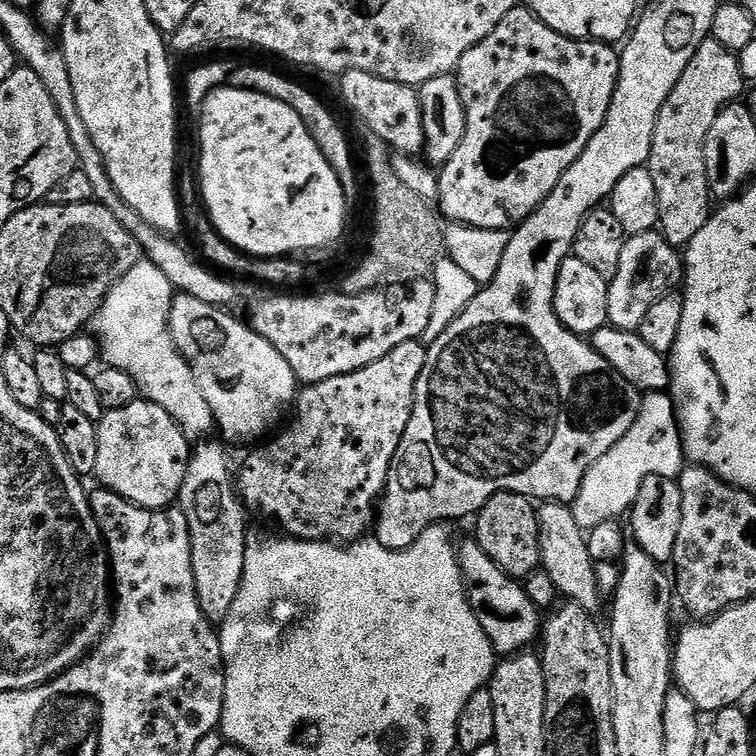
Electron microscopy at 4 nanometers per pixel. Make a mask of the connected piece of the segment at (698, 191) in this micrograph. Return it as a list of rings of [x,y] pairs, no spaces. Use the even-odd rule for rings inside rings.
[[[704,40],[702,46],[694,50],[694,58],[690,58],[690,66],[682,70],[682,78],[678,78],[674,90],[670,90],[670,98],[666,98],[658,110],[646,167],[654,180],[660,211],[658,231],[677,250],[687,249],[694,234],[706,226],[710,215],[704,143],[722,109],[745,95],[740,60],[741,57],[726,50],[722,42]]]

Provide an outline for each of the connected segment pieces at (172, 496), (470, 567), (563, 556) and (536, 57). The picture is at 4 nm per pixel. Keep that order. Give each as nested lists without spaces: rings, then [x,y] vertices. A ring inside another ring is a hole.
[[[137,398],[130,406],[105,411],[96,429],[98,430],[98,466],[94,476],[104,483],[101,485],[107,491],[118,493],[122,499],[130,501],[131,504],[157,510],[169,507],[179,497],[180,487],[188,473],[190,441],[174,422],[174,418],[166,414],[166,410],[162,410],[162,406]]]
[[[475,538],[459,541],[460,572],[464,575],[464,590],[468,593],[468,601],[482,626],[482,630],[490,638],[493,648],[500,654],[520,654],[527,644],[537,643],[542,632],[542,615],[536,609],[532,596],[523,588],[519,579],[503,572],[482,550]]]
[[[544,502],[538,508],[538,530],[540,531],[540,563],[548,580],[569,601],[582,606],[587,612],[599,613],[602,593],[596,577],[596,561],[588,549],[588,537],[584,529],[574,520],[567,504]]]
[[[518,6],[510,10],[510,14],[506,14],[506,18],[502,18],[502,22],[498,22],[498,26],[494,26],[494,30],[486,34],[482,42],[478,42],[478,46],[470,46],[470,50],[462,54],[454,75],[466,110],[466,134],[458,150],[454,150],[452,157],[439,169],[438,208],[445,221],[466,224],[482,230],[505,231],[515,229],[517,224],[522,223],[530,214],[534,214],[538,206],[542,206],[550,190],[558,186],[558,178],[562,178],[562,174],[566,174],[566,170],[570,170],[570,166],[578,162],[578,154],[582,154],[590,138],[598,134],[610,110],[610,102],[614,98],[614,90],[620,77],[620,53],[611,43],[602,40],[571,40],[568,36],[558,34],[558,30],[550,30],[550,26],[546,26],[546,22],[539,20],[529,8]]]

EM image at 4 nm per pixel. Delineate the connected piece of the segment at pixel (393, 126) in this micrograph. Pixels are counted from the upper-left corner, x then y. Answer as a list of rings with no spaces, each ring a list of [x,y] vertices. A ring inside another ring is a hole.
[[[350,70],[339,77],[340,96],[348,103],[348,108],[360,119],[359,123],[369,127],[375,134],[388,143],[393,153],[404,158],[416,158],[425,151],[424,143],[424,111],[420,105],[420,93],[413,85],[390,82],[386,78],[378,78],[374,74],[366,74],[366,70]]]

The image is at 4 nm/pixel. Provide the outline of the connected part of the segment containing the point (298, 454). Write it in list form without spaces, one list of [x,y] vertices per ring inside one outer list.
[[[420,340],[402,342],[402,346],[394,346],[386,358],[362,366],[362,370],[303,385],[294,401],[296,417],[289,422],[288,429],[277,431],[268,440],[273,439],[269,444],[264,442],[253,447],[240,472],[238,468],[238,491],[245,505],[269,516],[284,531],[281,533],[293,540],[351,542],[365,539],[373,531],[392,459],[412,417],[418,378],[427,357],[427,347]]]

